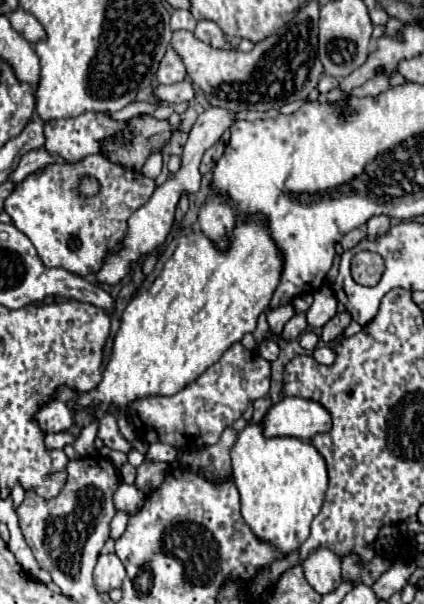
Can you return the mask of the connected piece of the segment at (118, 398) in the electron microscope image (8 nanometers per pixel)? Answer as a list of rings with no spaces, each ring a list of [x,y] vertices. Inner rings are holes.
[[[262,216],[238,220],[230,240],[232,246],[228,252],[220,252],[202,232],[178,236],[168,244],[164,256],[156,262],[154,272],[142,282],[142,288],[128,302],[120,318],[120,328],[112,342],[104,378],[90,392],[94,400],[104,406],[112,404],[120,414],[126,414],[134,400],[148,396],[172,396],[194,382],[206,368],[216,364],[234,342],[244,338],[244,334],[254,332],[258,316],[266,310],[280,280],[280,252],[276,252],[276,244],[272,244]]]

